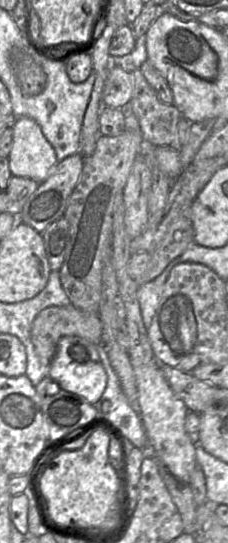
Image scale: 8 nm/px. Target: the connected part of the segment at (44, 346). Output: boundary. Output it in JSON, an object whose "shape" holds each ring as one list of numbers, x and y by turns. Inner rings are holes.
{"shape":[[73,305,50,306,35,317,31,341,41,363,50,366,59,340,65,336,84,338,102,345,102,323,98,313,89,313]]}

